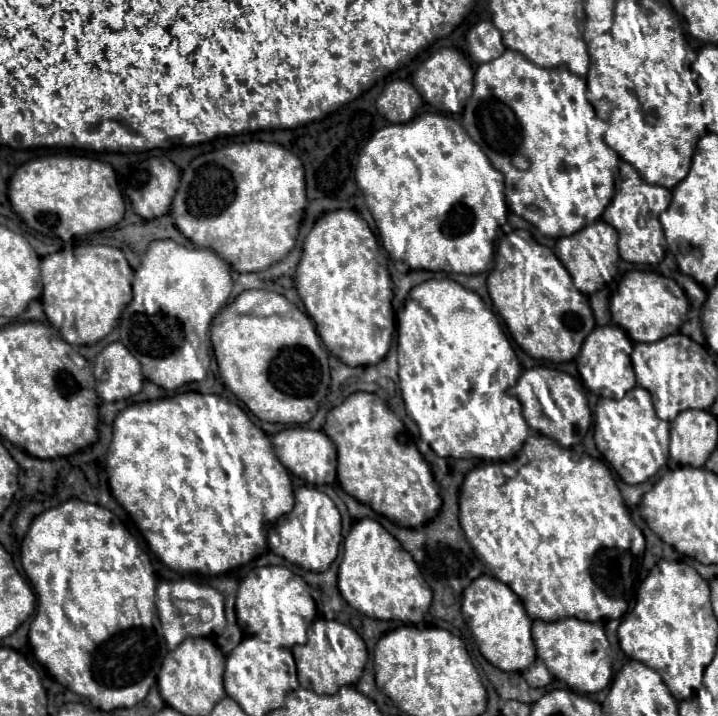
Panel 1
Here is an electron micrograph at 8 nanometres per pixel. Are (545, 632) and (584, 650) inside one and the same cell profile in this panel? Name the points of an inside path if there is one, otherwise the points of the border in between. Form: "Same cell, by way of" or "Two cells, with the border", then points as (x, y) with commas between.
Same cell, by way of (565, 642)

